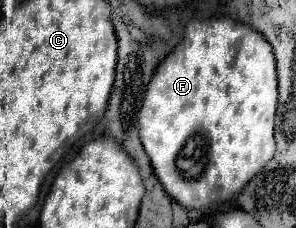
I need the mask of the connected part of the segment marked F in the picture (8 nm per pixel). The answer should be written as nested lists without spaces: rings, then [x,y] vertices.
[[[190,20],[182,40],[158,64],[140,108],[138,132],[164,190],[184,208],[206,208],[236,196],[272,158],[278,104],[276,60],[272,46],[252,26],[224,20]]]

